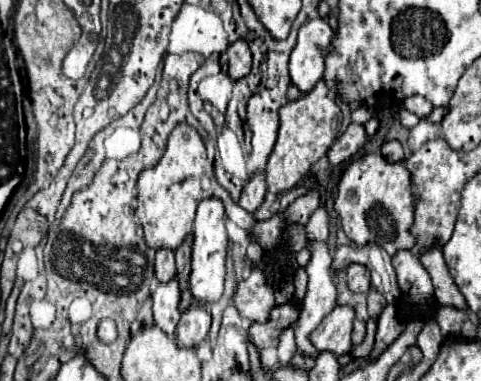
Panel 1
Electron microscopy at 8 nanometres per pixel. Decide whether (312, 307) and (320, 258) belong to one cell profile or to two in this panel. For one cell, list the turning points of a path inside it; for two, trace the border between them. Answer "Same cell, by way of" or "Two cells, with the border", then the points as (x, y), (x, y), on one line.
Same cell, by way of (316, 283)

